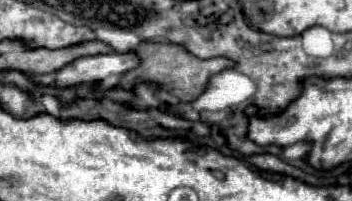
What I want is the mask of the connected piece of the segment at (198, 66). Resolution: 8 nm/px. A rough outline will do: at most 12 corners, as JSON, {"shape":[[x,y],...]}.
{"shape":[[145,41],[141,63],[121,79],[173,83],[185,103],[205,91],[209,77],[235,67],[227,57],[203,61],[185,47]]}

